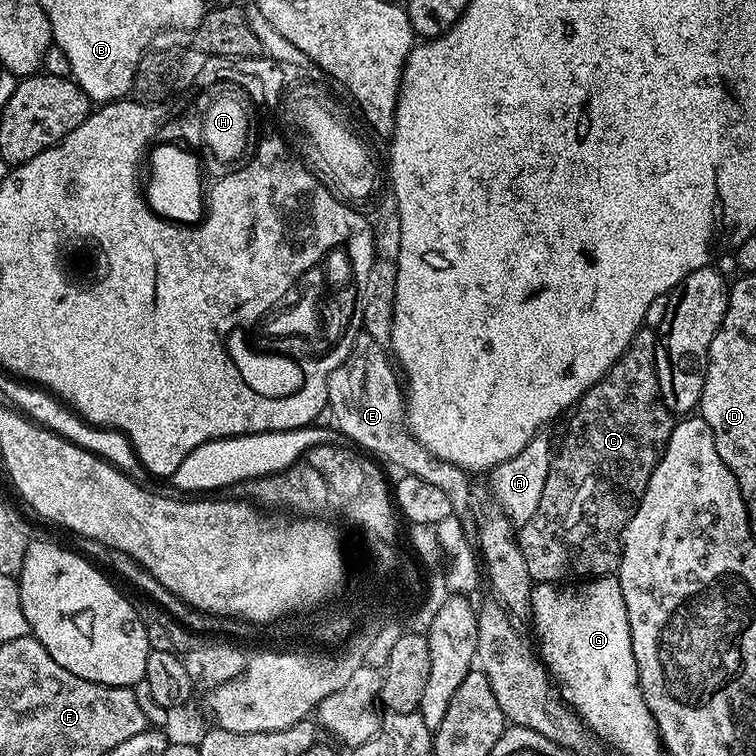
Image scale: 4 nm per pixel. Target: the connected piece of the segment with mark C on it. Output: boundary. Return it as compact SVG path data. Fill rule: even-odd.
M651 327L639 328L626 350L610 366L610 370L602 379L584 394L580 403L567 417L568 433L564 441L559 441L558 451L553 455L550 462L550 474L546 474L546 486L542 486L542 498L538 502L538 510L534 510L534 518L527 520L519 529L518 539L522 558L526 558L526 568L530 570L533 581L536 582L564 582L569 578L595 578L597 576L613 575L620 567L620 539L624 533L626 522L635 514L640 504L642 494L646 494L646 486L650 482L650 474L654 474L654 466L662 458L666 450L666 442L670 442L672 425L674 423L673 413L660 400L660 387L658 386L658 374L656 373L656 337L657 333Z

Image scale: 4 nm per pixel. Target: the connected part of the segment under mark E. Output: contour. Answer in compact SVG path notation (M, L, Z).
M363 330L355 333L350 354L330 374L326 408L329 413L332 411L331 423L343 439L345 436L345 441L373 457L381 456L389 460L394 467L401 468L401 473L426 478L426 482L438 486L438 490L446 490L446 498L450 498L453 513L464 514L467 510L472 500L472 488L468 485L469 473L450 462L439 460L412 437L405 423L406 396L397 369L385 345L374 342L374 338L370 338L370 334Z

